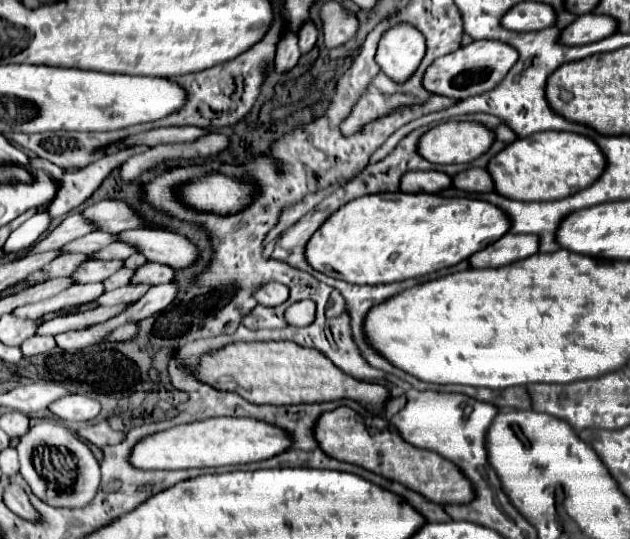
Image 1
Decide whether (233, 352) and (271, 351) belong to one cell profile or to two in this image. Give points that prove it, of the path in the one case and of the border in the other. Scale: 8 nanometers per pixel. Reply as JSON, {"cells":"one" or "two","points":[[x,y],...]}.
{"cells":"one","points":[[252,360]]}

